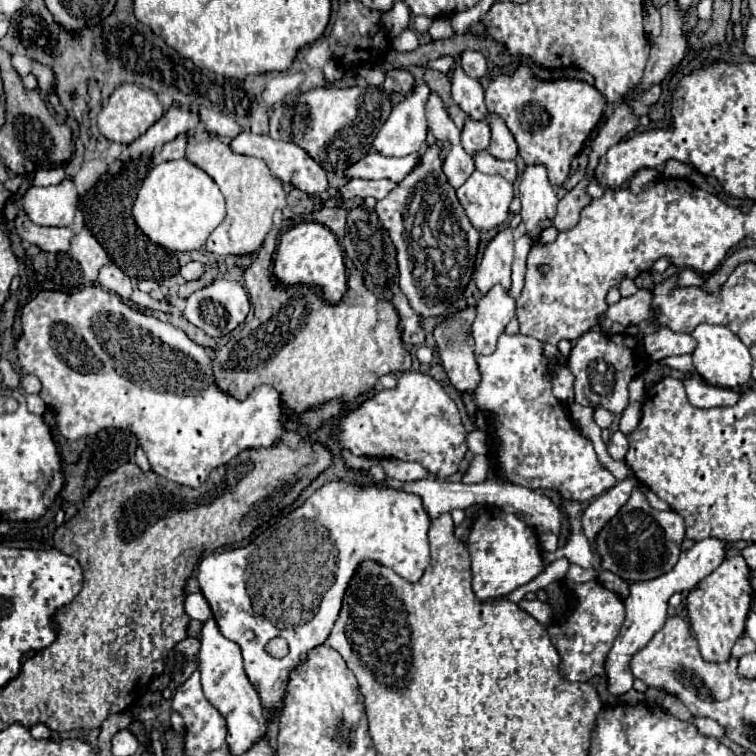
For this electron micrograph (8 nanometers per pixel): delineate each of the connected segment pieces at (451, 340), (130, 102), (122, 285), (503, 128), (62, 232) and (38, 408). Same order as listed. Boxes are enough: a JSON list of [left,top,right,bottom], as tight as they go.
[[434,308,480,394],[98,84,162,144],[98,262,132,300],[488,114,518,160],[14,212,74,252],[26,394,46,416]]

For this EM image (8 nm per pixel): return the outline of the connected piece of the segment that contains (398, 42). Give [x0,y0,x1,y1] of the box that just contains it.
[392,30,418,52]

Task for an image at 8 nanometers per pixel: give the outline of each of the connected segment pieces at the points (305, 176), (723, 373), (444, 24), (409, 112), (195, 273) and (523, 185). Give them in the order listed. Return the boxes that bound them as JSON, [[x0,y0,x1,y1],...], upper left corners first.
[[230,132,328,194],[692,324,752,388],[428,18,454,40],[372,82,430,156],[180,262,202,280],[518,166,556,244]]

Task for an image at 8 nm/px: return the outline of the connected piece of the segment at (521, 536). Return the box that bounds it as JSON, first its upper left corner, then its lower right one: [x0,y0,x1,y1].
[466,510,544,600]

